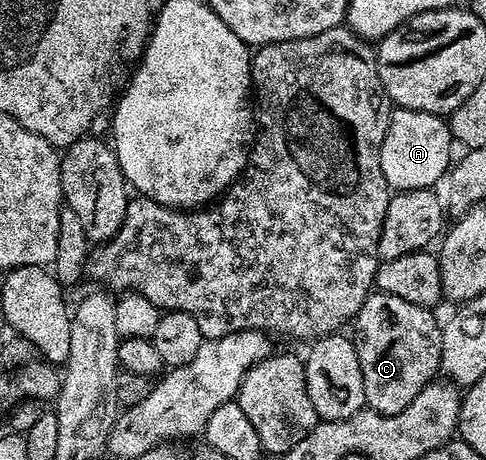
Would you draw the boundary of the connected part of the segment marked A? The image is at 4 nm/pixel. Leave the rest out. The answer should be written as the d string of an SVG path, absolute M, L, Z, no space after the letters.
M397 107L389 116L387 133L381 142L383 177L394 192L432 188L450 170L449 143L449 125L442 116Z

